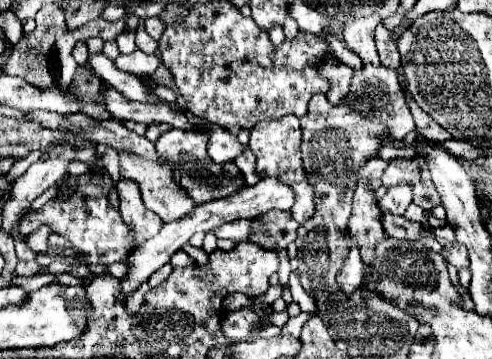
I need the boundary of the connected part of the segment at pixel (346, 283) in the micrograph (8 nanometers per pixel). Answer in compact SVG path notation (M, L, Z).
M355 238L349 240L349 246L351 246L349 256L345 258L341 272L337 274L337 290L343 292L347 298L351 298L355 290L359 290L359 286L363 284L363 272L365 272L365 264L359 256L359 244L355 242Z

